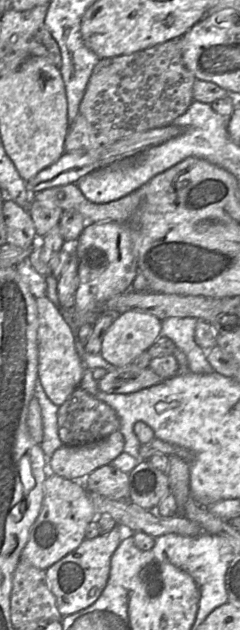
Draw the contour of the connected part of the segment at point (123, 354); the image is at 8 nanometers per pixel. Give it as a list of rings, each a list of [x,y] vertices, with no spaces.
[[[129,310],[120,313],[108,328],[100,354],[110,364],[130,364],[160,337],[162,321],[154,315]]]

